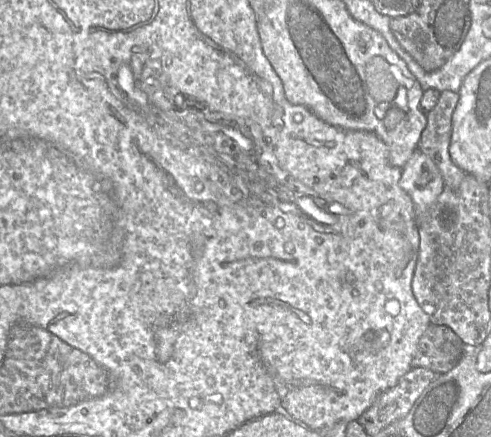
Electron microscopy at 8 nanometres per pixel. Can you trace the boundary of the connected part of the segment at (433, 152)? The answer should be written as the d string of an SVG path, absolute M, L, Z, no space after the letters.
M442 91L436 106L426 114L427 125L422 132L418 149L439 169L444 187L457 190L466 174L451 160L449 145L452 134L452 115L459 101L459 93Z

